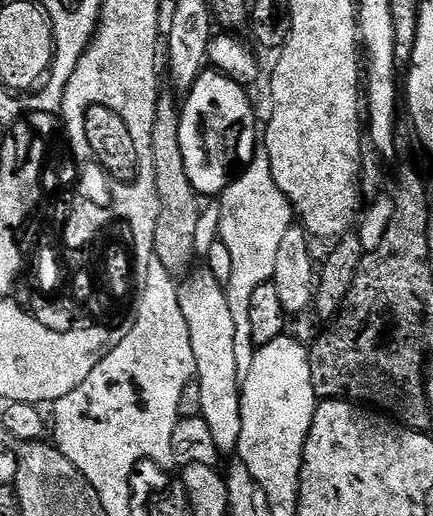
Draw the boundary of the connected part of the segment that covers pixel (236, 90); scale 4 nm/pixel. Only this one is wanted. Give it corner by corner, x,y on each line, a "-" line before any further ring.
205,70
191,91
186,93
179,117
181,155
185,157
185,174
200,197
218,197
231,183
241,166
251,163
257,154
255,112
251,109
248,89
216,70

